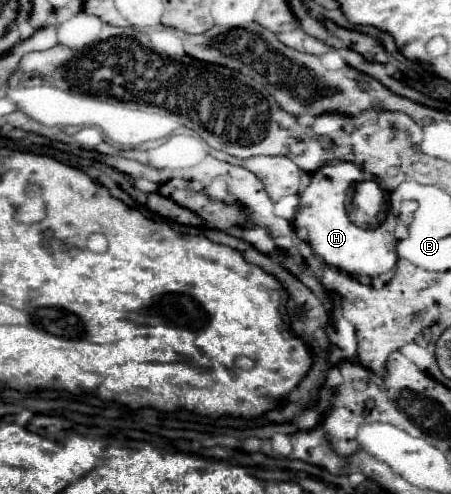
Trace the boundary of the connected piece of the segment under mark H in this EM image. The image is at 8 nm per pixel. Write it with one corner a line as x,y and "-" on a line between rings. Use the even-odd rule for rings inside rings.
339,162
335,166
319,168
311,184
299,194
301,210
295,218
297,228
305,228
309,234
309,244
313,252
323,258
329,266
351,274
351,276
379,276
389,272
397,264
397,238
395,238
395,216
387,214
383,228
357,228
345,210
345,194
351,184
363,182
363,170
353,162

